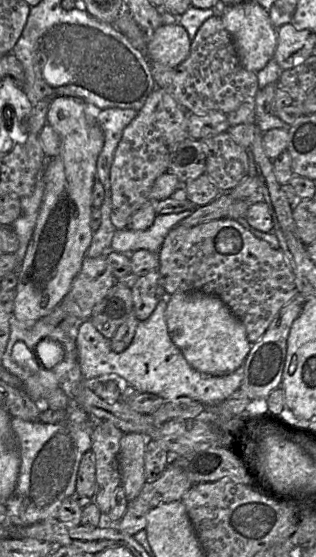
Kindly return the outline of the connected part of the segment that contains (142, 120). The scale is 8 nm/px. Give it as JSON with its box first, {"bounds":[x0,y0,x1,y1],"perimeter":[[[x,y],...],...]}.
{"bounds":[110,87,189,229],"perimeter":[[[156,87],[148,96],[144,106],[125,127],[119,141],[110,169],[111,221],[116,229],[125,229],[128,218],[149,202],[149,192],[155,180],[168,169],[171,152],[183,140],[189,138],[187,132],[187,112],[164,90]]]}

